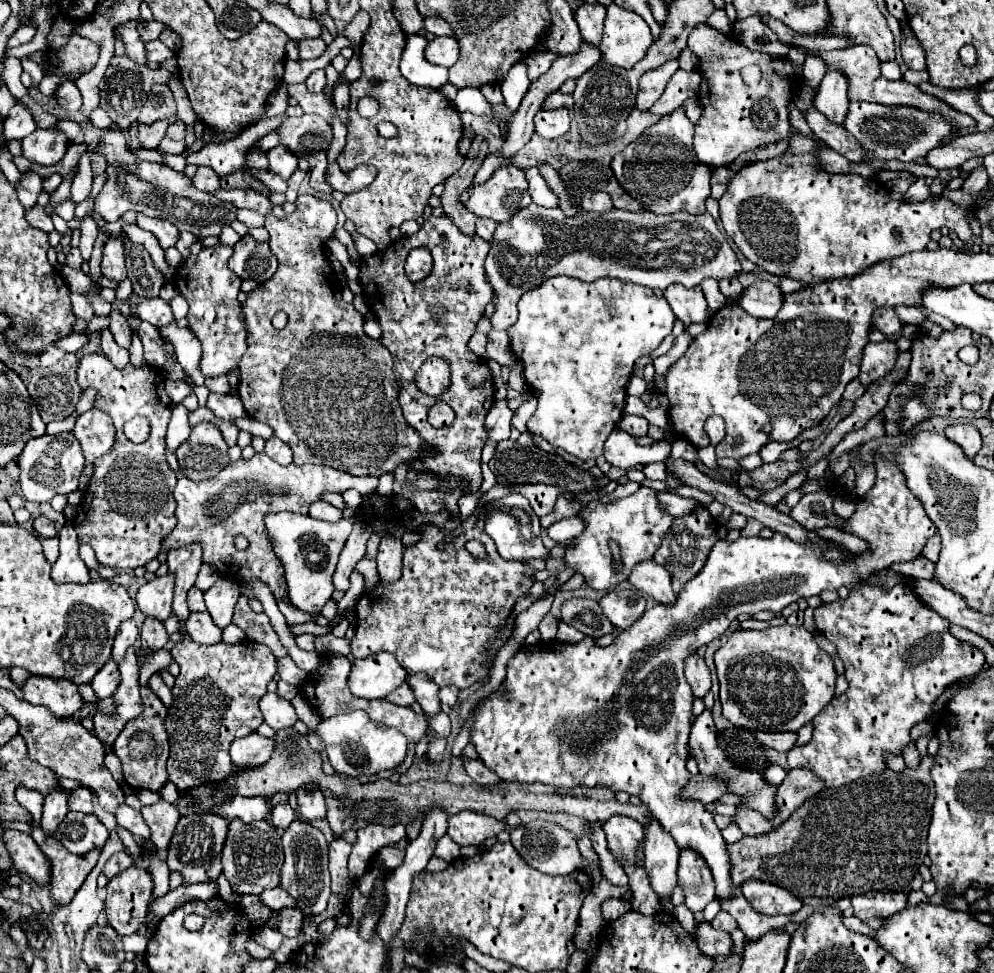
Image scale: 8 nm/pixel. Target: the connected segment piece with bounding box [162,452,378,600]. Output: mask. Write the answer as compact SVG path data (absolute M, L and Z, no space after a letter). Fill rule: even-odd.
M264 452L254 454L250 460L236 460L228 464L216 478L208 482L192 482L188 478L178 478L174 498L178 502L176 528L164 538L162 550L170 552L180 546L200 544L202 546L202 562L212 566L220 578L234 580L238 584L260 580L264 582L276 600L286 600L284 588L284 568L276 562L276 554L268 548L268 534L264 526L264 516L270 512L300 512L308 514L312 502L320 500L324 492L344 492L344 490L358 490L362 496L372 494L378 486L378 478L364 476L356 478L344 474L340 470L328 466L314 466L314 464L288 464L282 466L270 460ZM254 484L258 486L258 494L254 494ZM242 534L248 538L250 546L246 550L234 548L234 536Z

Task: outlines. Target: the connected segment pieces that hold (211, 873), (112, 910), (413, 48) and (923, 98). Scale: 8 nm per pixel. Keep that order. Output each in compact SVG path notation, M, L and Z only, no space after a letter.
M190 814L182 816L176 832L170 842L168 850L168 866L170 870L178 870L184 876L184 884L196 884L196 882L210 882L218 880L222 874L222 848L226 842L230 820L224 820L216 814Z
M130 866L128 870L116 874L108 886L106 896L106 916L108 924L120 934L128 936L138 932L148 914L148 904L152 896L152 876L144 868Z
M408 36L408 44L400 62L400 72L408 82L416 86L438 89L447 82L448 69L424 60L424 44L426 40L422 36Z
M854 44L854 46L848 46L844 50L830 50L830 52L808 52L808 54L816 54L824 60L826 68L828 70L840 70L846 80L848 80L848 98L850 100L864 100L864 102L884 102L886 106L896 106L896 104L902 104L902 106L920 106L922 110L936 110L936 112L942 112L942 116L954 124L958 130L966 130L966 128L972 128L976 126L976 120L970 118L968 114L962 114L958 110L954 110L952 106L948 106L946 102L938 100L936 96L930 96L926 92L922 92L918 86L912 86L904 80L896 80L896 82L890 82L886 80L882 74L880 74L880 60L876 58L876 52L866 46L866 44Z

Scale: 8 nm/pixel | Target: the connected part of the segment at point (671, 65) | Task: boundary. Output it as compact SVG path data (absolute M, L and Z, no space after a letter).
M678 60L666 62L646 74L642 74L640 84L638 84L638 94L636 94L636 108L638 110L648 110L664 92L670 76L678 70Z

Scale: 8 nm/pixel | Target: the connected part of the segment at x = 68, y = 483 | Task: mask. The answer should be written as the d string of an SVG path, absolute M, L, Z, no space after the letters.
M72 432L44 434L28 440L26 448L18 456L20 486L22 486L24 498L30 502L50 502L56 494L66 496L70 492L76 492L84 464L86 460L84 460L80 442Z

